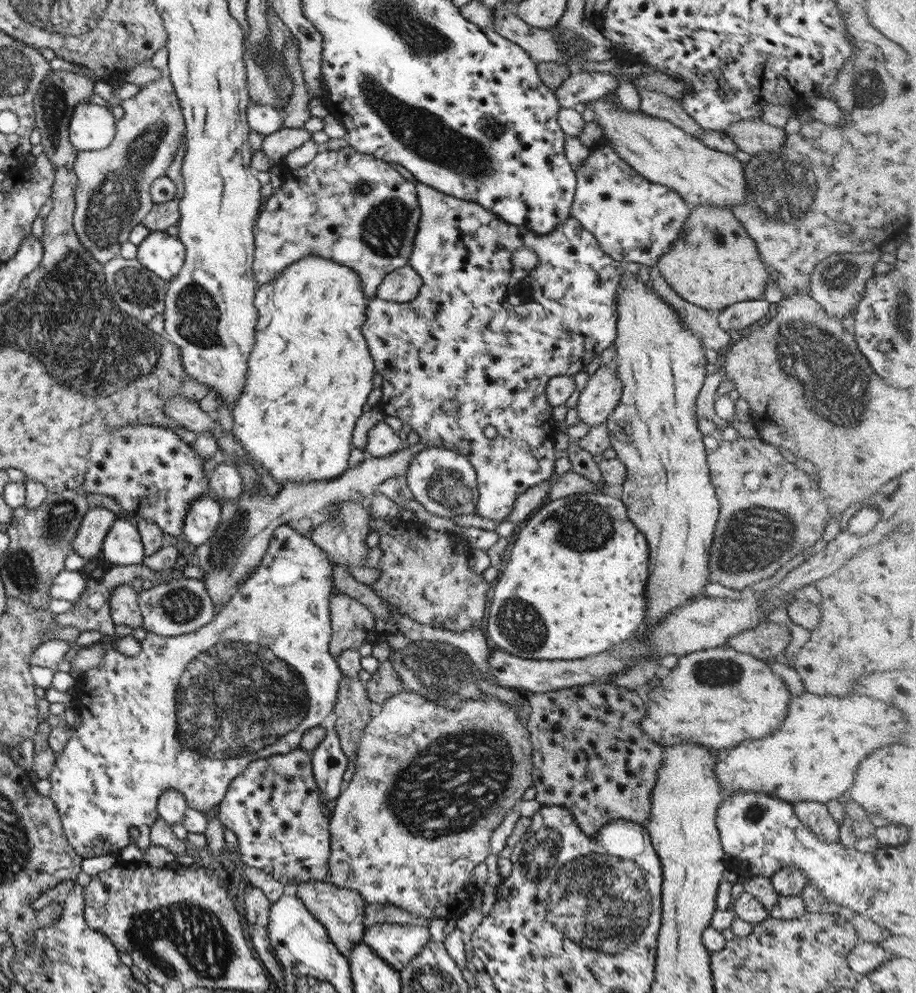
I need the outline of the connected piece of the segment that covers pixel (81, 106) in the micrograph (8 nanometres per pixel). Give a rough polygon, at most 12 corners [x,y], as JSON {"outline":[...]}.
{"outline":[[78,102],[68,122],[77,151],[105,148],[115,134],[110,109]]}

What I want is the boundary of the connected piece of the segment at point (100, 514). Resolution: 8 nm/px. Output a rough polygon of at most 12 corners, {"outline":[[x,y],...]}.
{"outline":[[103,507],[88,508],[72,538],[72,552],[97,555],[115,519]]}

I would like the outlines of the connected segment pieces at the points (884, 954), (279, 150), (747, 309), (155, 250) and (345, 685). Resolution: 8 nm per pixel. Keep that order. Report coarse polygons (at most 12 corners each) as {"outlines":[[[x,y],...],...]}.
{"outlines":[[[860,941],[846,957],[853,972],[867,974],[894,957],[879,944]],[[284,127],[259,149],[273,165],[311,138],[303,128]],[[764,298],[736,302],[716,313],[724,331],[740,332],[767,314]],[[165,231],[136,246],[136,259],[167,283],[184,248]],[[338,682],[334,729],[341,755],[354,760],[375,713],[364,685]]]}

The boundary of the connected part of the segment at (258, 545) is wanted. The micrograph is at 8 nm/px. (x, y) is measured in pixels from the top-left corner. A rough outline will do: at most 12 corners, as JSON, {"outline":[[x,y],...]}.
{"outline":[[428,444],[369,457],[327,482],[262,485],[220,502],[194,564],[215,614],[282,524],[309,537],[366,502]]}

